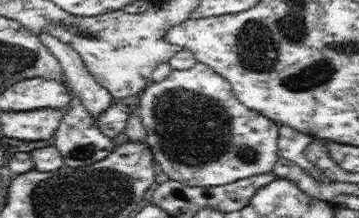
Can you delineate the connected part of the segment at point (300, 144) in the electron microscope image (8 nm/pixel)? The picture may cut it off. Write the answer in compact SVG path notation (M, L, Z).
M279 125L277 141L279 155L293 161L296 165L307 169L316 179L326 179L325 175L305 156L305 149L314 138L311 135L294 130L286 125Z

